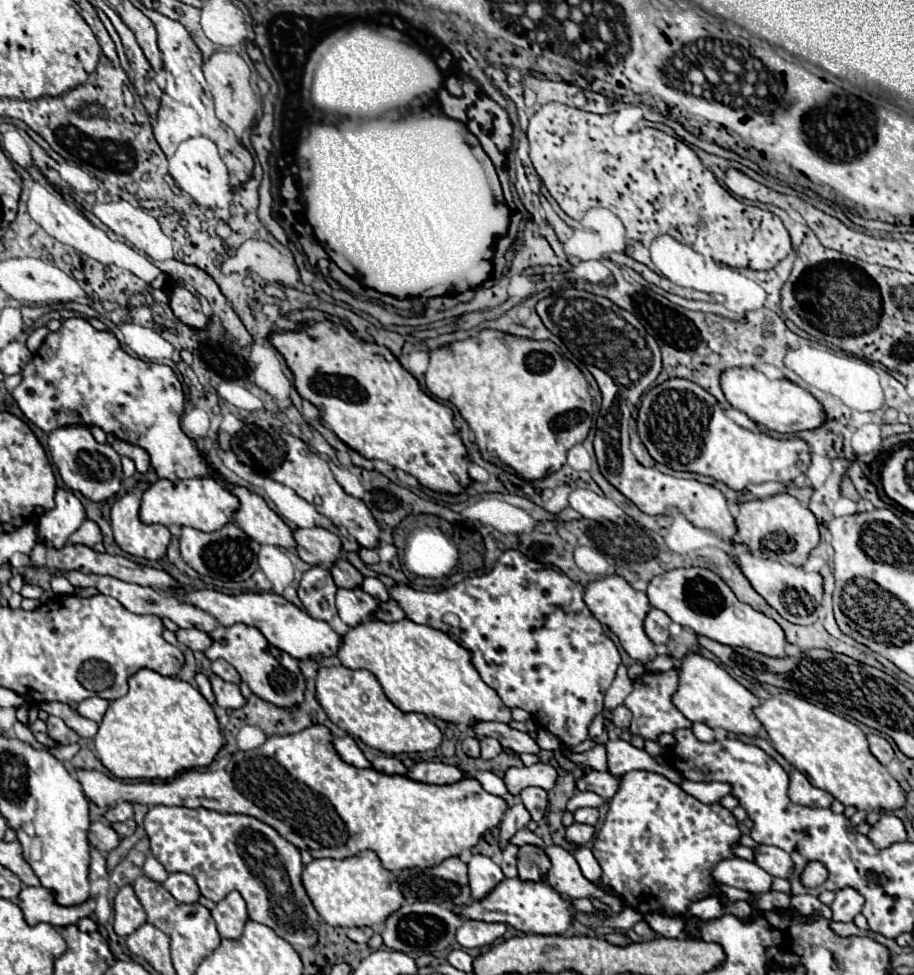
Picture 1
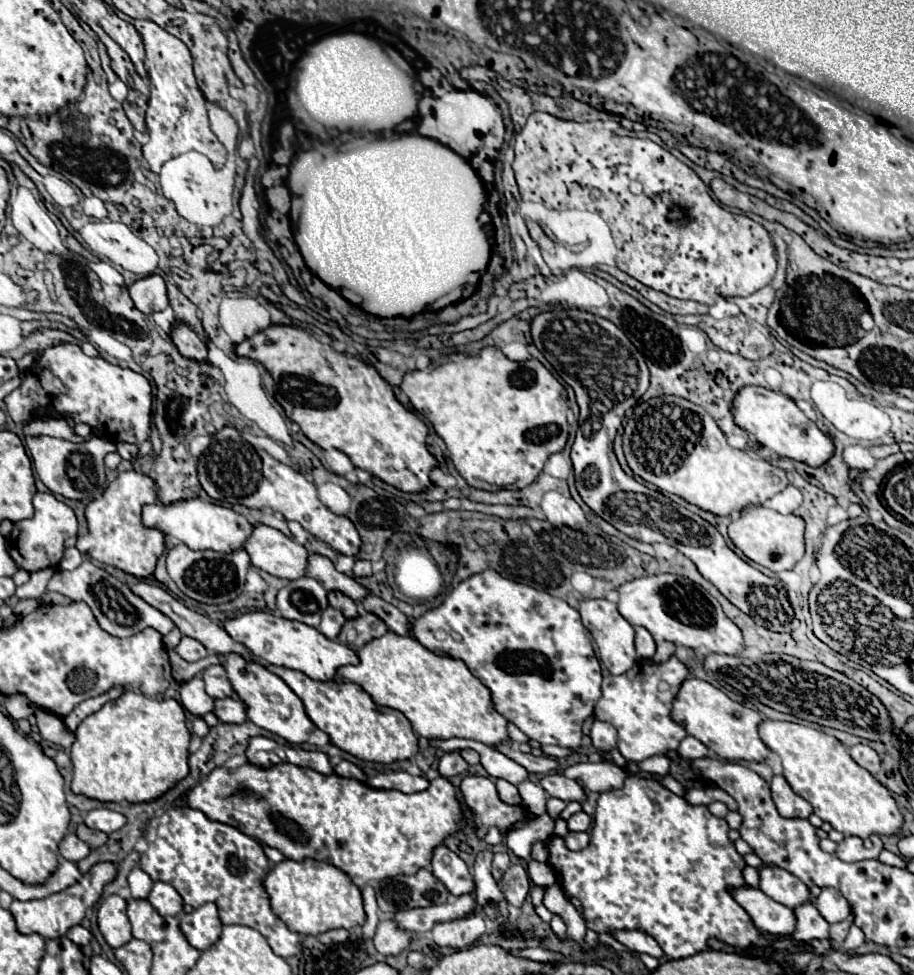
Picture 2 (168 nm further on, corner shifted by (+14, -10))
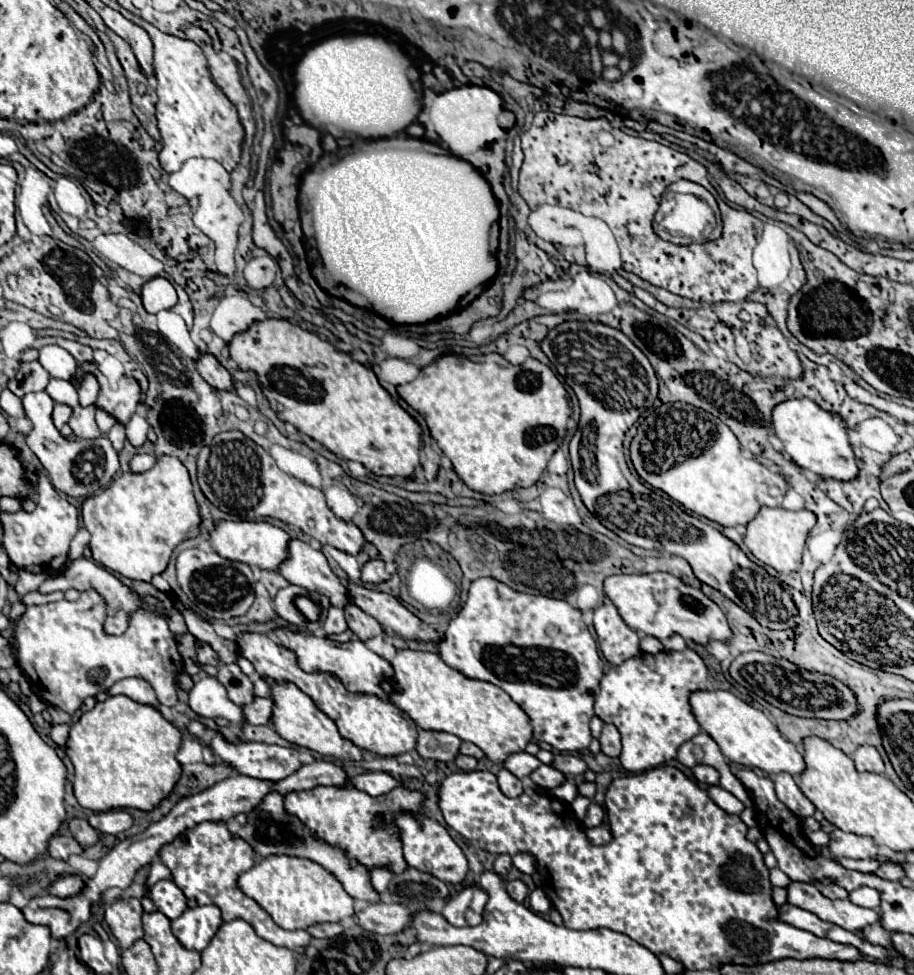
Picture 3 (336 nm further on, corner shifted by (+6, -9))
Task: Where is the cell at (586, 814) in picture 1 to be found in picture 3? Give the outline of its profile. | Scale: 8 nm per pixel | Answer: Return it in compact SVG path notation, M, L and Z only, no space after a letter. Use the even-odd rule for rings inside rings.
M592 802L592 804L588 806L584 824L586 824L588 828L592 828L592 826L600 826L602 822L604 822L604 810L602 810L602 806L598 806L596 802Z

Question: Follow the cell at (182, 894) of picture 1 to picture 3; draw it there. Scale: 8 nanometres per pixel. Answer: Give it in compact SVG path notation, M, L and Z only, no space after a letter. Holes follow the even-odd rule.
M160 880L154 888L152 888L152 902L154 906L166 914L170 920L178 918L186 908L186 896L184 892L172 882L172 880Z

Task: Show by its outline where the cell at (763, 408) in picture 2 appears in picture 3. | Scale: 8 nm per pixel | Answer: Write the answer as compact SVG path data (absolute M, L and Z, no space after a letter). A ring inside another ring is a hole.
M808 398L784 400L774 406L772 410L772 428L776 436L782 440L784 452L790 458L818 476L834 478L834 480L852 480L858 474L858 464L852 452L852 446L846 436L846 424L840 416L830 414L818 408Z

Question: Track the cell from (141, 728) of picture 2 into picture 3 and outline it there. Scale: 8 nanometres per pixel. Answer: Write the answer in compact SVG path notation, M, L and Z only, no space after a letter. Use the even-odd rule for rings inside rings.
M108 696L104 702L98 702L90 712L84 712L82 718L70 728L66 754L76 768L74 796L82 808L90 808L94 812L116 808L138 808L150 812L164 798L168 798L182 776L182 766L176 760L180 746L180 730L172 722L168 722L156 706L140 704L128 696Z

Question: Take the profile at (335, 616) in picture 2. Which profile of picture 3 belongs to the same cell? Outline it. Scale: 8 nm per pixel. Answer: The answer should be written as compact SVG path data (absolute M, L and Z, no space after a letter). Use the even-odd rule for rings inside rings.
M332 606L330 612L328 612L328 618L326 618L326 622L324 622L326 634L328 634L328 636L330 636L330 634L340 634L340 632L344 632L346 628L348 628L348 624L346 624L346 620L344 620L342 608Z

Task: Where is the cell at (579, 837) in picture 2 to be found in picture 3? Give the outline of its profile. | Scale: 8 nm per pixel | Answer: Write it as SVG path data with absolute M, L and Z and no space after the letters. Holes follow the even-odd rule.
M596 826L596 828L588 828L586 830L586 836L592 844L608 844L612 840L612 834L610 834L610 828L608 826Z

